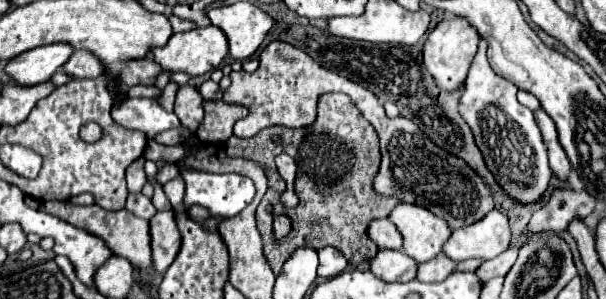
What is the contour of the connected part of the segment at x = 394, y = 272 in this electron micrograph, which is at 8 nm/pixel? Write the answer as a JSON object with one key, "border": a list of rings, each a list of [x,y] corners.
{"border":[[[379,250],[379,254],[369,262],[371,272],[385,282],[411,282],[417,276],[417,262],[403,252]]]}

